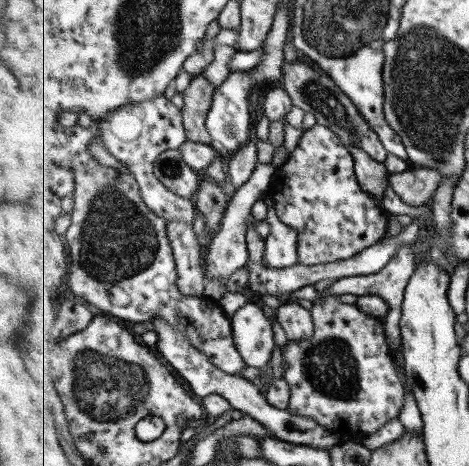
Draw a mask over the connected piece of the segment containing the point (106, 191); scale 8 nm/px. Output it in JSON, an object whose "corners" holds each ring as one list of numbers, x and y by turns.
{"corners":[[74,119,59,125,55,141,57,151,54,160,75,172,76,190,68,202,67,220,62,226,62,234,70,247,70,272,68,295,83,298,106,314,127,320,130,324,152,321,155,316,163,316,173,327,183,332,210,360,223,371,236,375,248,365,235,345,232,332,232,318,222,308,219,301,187,297,180,292,178,269,171,240,167,239,167,220,159,217,143,201,140,185,133,174,121,173,113,167,99,165,89,153,91,139,98,135,95,126,83,127]]}

